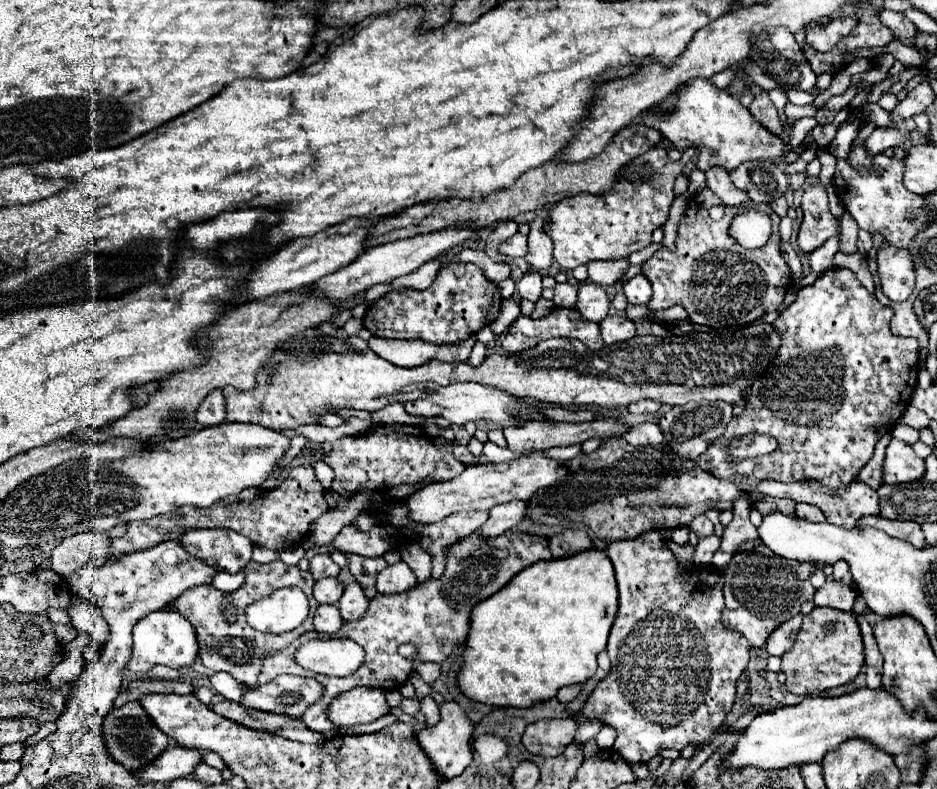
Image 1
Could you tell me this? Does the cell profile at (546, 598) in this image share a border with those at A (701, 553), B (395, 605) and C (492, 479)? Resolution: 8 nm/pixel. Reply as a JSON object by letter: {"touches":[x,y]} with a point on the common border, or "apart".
{"A":"apart","B":{"touches":[498,591]},"C":"apart"}

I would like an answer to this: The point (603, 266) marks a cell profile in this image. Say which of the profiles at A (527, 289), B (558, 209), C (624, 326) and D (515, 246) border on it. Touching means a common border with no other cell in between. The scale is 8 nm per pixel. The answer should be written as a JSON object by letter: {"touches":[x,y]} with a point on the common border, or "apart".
{"A":"apart","B":{"touches":[607,259]},"C":"apart","D":"apart"}

